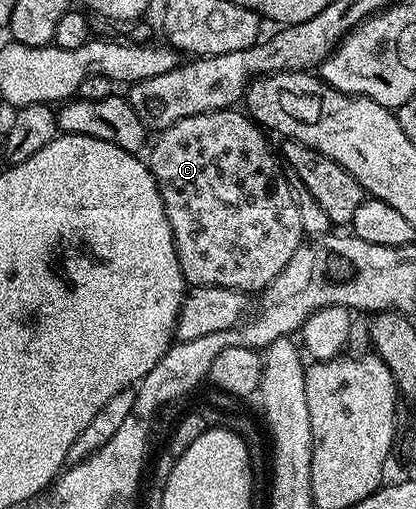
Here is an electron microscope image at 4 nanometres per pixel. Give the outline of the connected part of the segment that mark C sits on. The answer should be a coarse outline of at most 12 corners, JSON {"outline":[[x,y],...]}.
{"outline":[[209,111],[148,166],[187,284],[258,293],[304,242],[267,132]]}

